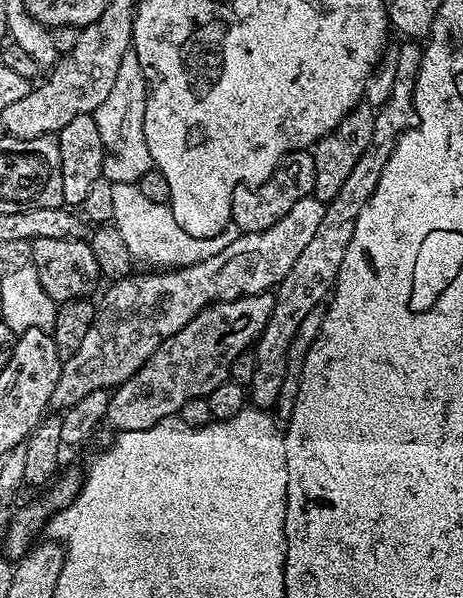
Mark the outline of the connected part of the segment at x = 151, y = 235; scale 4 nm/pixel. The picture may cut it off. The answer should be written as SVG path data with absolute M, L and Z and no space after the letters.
M114 184L114 214L113 221L116 229L122 234L126 246L130 250L133 261L149 260L156 270L171 270L173 268L185 268L196 262L202 262L218 250L226 250L230 242L234 242L238 232L235 227L229 226L218 233L214 238L194 238L174 222L174 214L169 205L158 205L150 202L142 194L137 185Z

